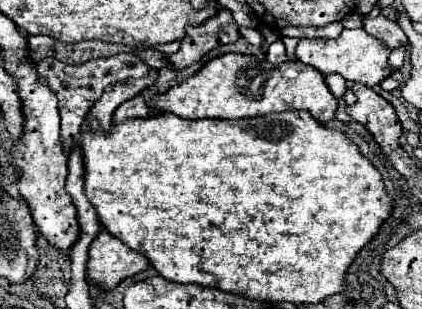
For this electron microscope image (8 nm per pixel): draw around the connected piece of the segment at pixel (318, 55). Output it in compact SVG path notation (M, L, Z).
M343 29L343 33L337 39L301 39L295 51L301 63L317 67L323 75L339 73L347 81L363 83L367 87L379 85L389 75L387 73L389 53L391 51L381 41L373 39L369 33L361 29Z

